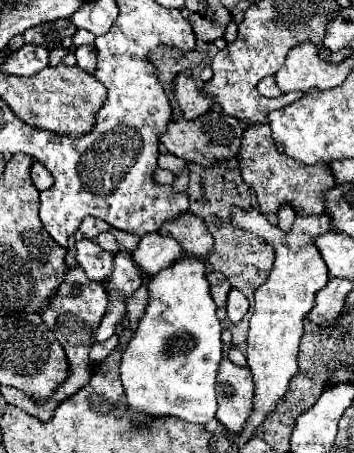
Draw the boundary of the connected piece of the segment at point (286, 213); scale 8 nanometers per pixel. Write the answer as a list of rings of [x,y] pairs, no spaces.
[[[291,206],[279,208],[277,216],[279,216],[279,224],[277,224],[277,226],[279,226],[283,232],[289,232],[289,230],[291,230],[291,224],[293,224],[293,220],[295,220],[295,212],[293,212],[293,208],[291,208]]]

